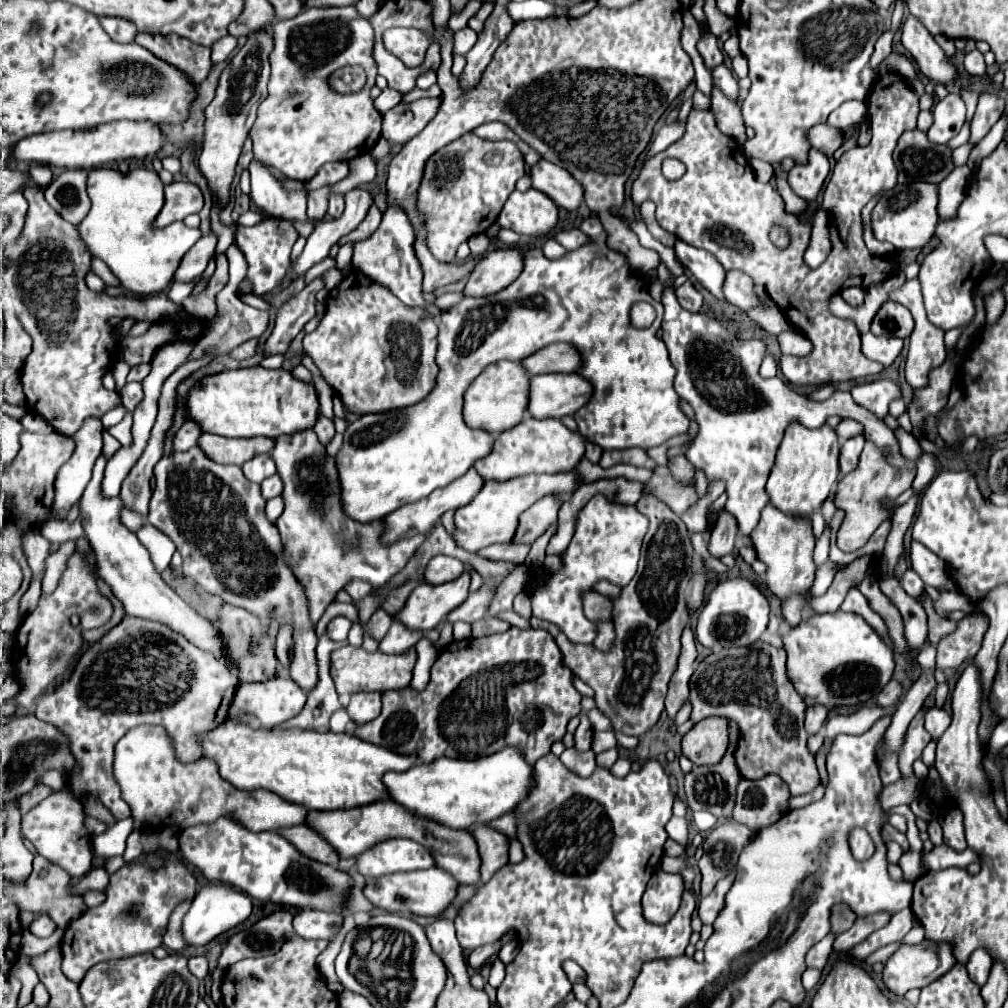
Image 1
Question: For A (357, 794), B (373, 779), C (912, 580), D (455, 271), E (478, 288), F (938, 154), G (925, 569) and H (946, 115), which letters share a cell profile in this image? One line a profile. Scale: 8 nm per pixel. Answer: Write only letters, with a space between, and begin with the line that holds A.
A B
C
D
E
F
G
H

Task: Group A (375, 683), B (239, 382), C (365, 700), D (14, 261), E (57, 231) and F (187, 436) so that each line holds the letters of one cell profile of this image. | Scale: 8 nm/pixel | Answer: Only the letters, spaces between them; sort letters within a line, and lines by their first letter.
A
B
C
D E
F

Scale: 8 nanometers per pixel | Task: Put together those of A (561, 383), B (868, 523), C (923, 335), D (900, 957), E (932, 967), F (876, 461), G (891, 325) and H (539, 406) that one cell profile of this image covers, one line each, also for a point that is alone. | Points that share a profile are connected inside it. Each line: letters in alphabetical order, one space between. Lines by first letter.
A H
B F
C
D E
G

